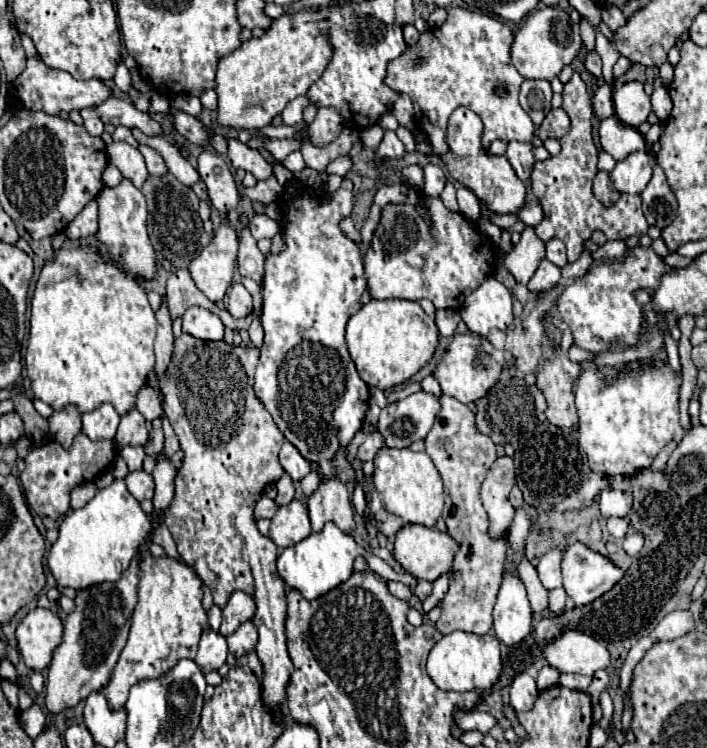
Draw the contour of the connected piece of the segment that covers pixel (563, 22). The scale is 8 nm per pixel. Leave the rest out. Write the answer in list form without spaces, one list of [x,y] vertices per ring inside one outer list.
[[[542,7],[528,15],[522,27],[514,33],[512,43],[512,65],[526,79],[552,79],[564,65],[570,65],[582,47],[578,25],[572,23],[568,11],[558,7]]]

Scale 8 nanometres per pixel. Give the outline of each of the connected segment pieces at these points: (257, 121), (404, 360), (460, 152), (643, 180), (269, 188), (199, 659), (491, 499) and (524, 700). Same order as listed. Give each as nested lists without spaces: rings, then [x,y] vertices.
[[[314,11],[278,17],[272,31],[260,39],[244,41],[232,55],[220,59],[214,87],[218,93],[218,123],[234,129],[260,129],[270,125],[288,101],[306,95],[308,87],[324,73],[330,57],[332,45],[328,43],[326,19]]]
[[[372,299],[354,313],[346,325],[346,345],[360,377],[378,389],[392,389],[416,375],[434,355],[438,327],[416,301]]]
[[[458,107],[448,121],[450,153],[446,153],[442,157],[442,161],[446,163],[450,177],[454,181],[460,181],[468,189],[472,189],[474,195],[480,199],[480,203],[488,205],[488,209],[492,213],[500,213],[500,215],[518,213],[518,209],[524,205],[524,199],[526,199],[526,187],[516,177],[516,173],[510,167],[510,163],[506,161],[506,157],[492,157],[482,151],[480,137],[482,137],[480,117],[466,107]]]
[[[636,151],[624,161],[618,161],[610,171],[610,183],[618,193],[642,193],[652,177],[652,157],[646,151]]]
[[[273,174],[266,180],[259,181],[253,187],[245,187],[243,186],[244,193],[252,200],[252,201],[260,201],[264,204],[269,204],[274,202],[279,197],[279,193],[275,193],[275,189],[273,187],[278,187],[276,184],[276,176]]]
[[[208,629],[208,631],[204,631],[204,635],[200,639],[194,663],[206,675],[210,671],[220,669],[226,663],[226,655],[228,655],[228,645],[226,645],[224,635],[214,633],[212,629]]]
[[[500,457],[490,467],[482,483],[482,505],[488,513],[488,535],[492,539],[506,537],[506,531],[514,519],[514,507],[508,501],[510,489],[516,485],[514,463],[510,457]]]
[[[520,673],[512,685],[510,685],[510,703],[512,707],[522,713],[522,711],[530,711],[534,707],[534,701],[538,697],[538,689],[536,689],[536,681],[528,675],[528,673]]]

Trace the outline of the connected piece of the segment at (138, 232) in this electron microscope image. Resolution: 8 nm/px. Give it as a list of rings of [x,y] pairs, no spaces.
[[[122,179],[122,183],[114,189],[102,189],[96,197],[98,201],[98,233],[96,239],[106,245],[110,259],[114,263],[122,263],[122,271],[130,277],[142,277],[146,281],[152,281],[158,271],[158,257],[154,253],[154,247],[150,245],[150,237],[146,231],[148,221],[148,209],[146,199],[140,189],[132,185],[130,179]]]

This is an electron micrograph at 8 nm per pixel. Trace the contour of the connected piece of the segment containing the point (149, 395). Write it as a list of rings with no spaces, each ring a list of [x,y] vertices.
[[[144,383],[138,391],[138,401],[136,401],[136,409],[148,419],[156,419],[156,417],[162,417],[162,407],[160,407],[160,399],[158,399],[158,391],[150,385],[150,383]]]

